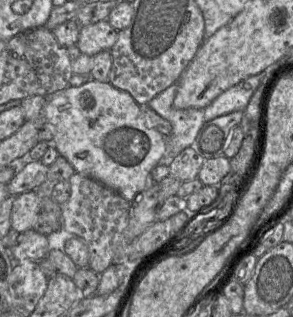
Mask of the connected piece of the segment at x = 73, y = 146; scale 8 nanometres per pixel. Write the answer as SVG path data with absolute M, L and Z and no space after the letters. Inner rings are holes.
M88 81L47 98L43 119L53 129L52 144L75 169L118 193L128 202L150 184L152 169L165 158L166 137L148 121L142 107L110 82Z

